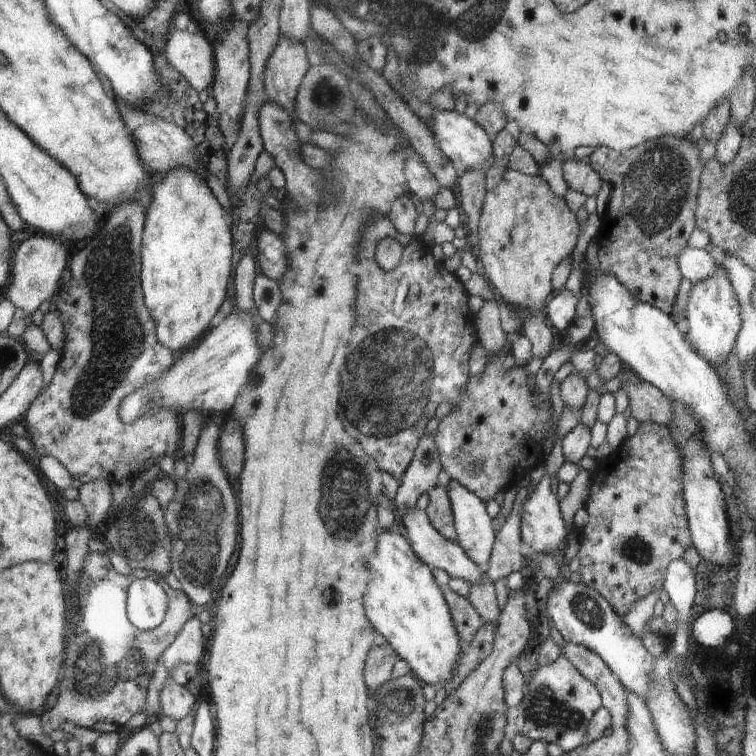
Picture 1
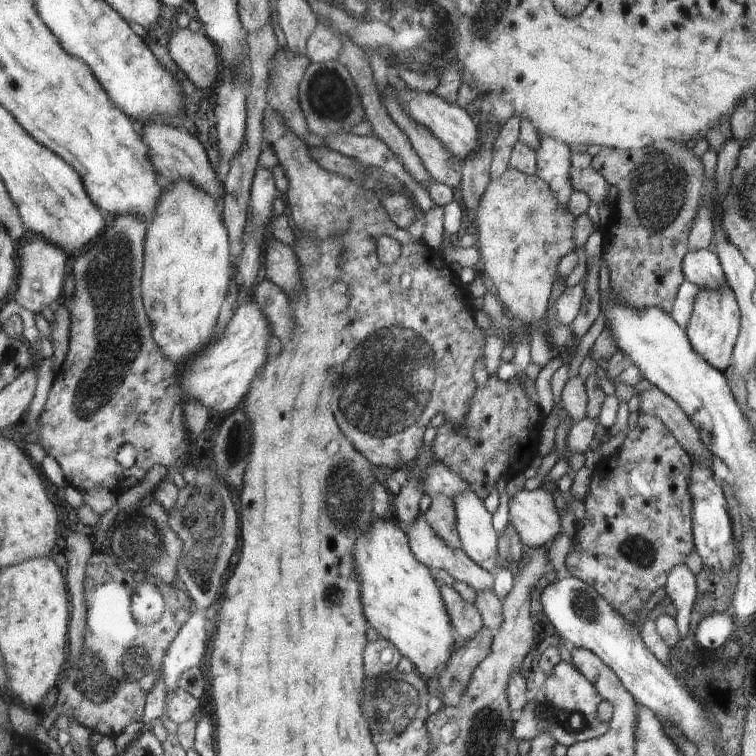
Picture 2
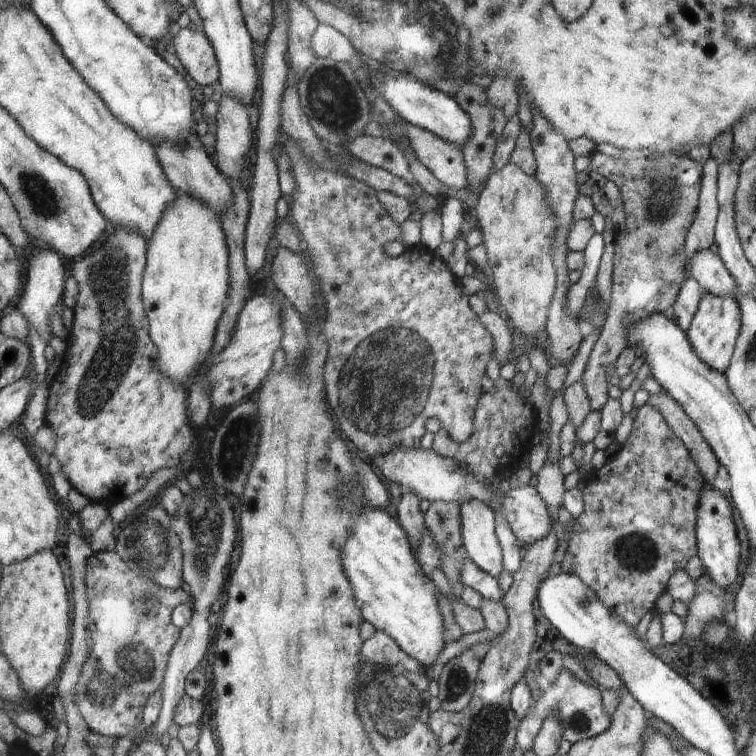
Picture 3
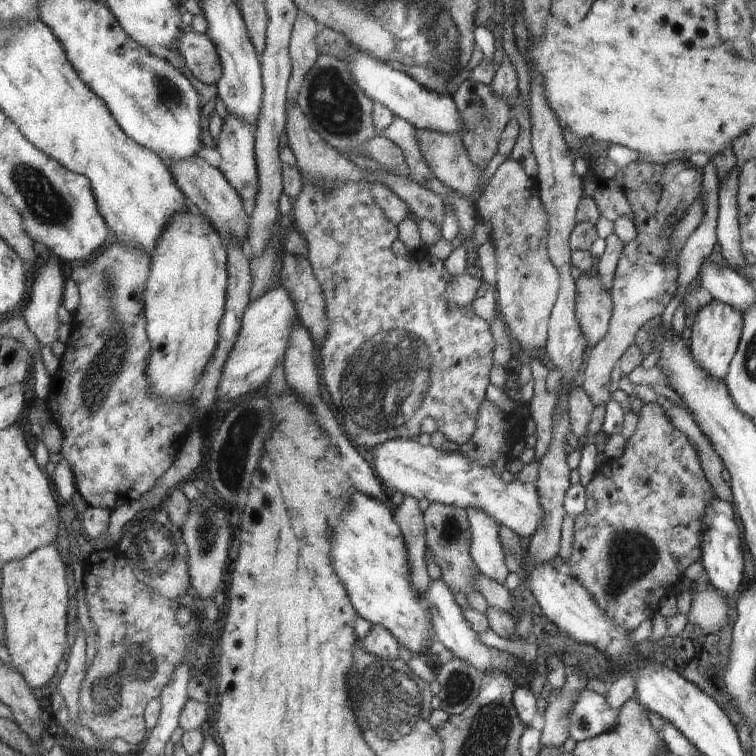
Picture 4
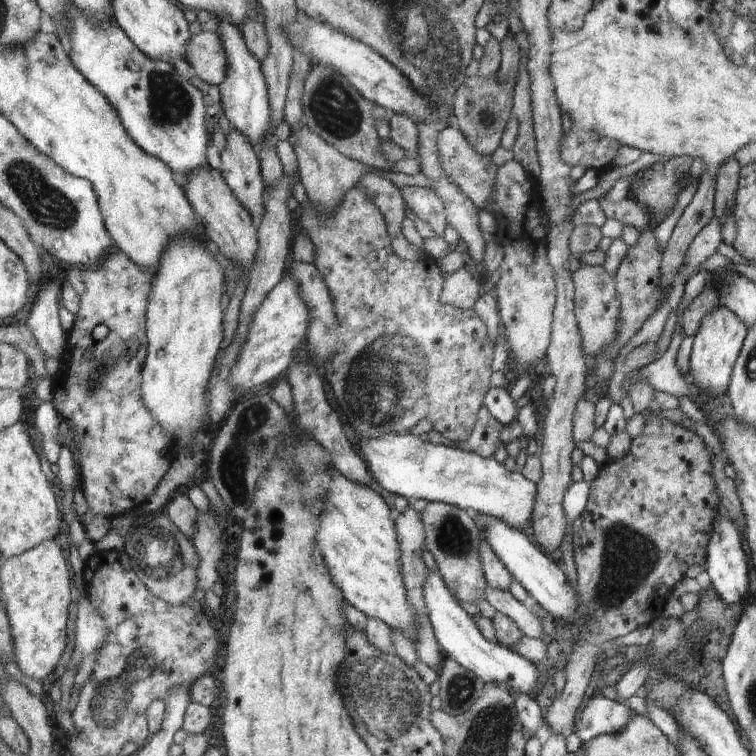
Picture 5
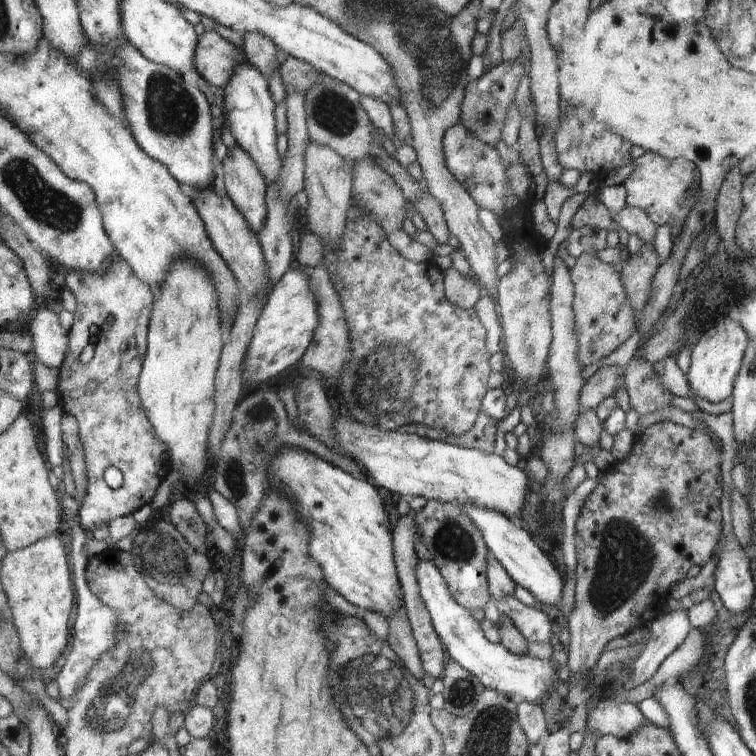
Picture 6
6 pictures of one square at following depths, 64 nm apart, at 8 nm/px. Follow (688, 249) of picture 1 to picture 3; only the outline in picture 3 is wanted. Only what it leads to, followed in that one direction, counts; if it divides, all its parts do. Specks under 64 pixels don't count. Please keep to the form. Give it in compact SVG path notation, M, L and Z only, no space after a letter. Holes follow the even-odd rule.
M700 250L688 260L690 277L714 296L732 296L738 299L738 284L726 270L722 260L712 250Z

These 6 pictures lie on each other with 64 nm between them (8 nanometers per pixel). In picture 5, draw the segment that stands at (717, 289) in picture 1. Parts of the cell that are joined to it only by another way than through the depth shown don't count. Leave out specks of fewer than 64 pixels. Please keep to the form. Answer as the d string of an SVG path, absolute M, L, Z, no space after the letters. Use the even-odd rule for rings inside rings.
M724 305L710 310L700 320L699 330L694 334L689 358L690 382L694 384L694 388L710 396L727 394L728 386L731 384L732 370L740 357L740 350L743 350L747 333L747 324Z

